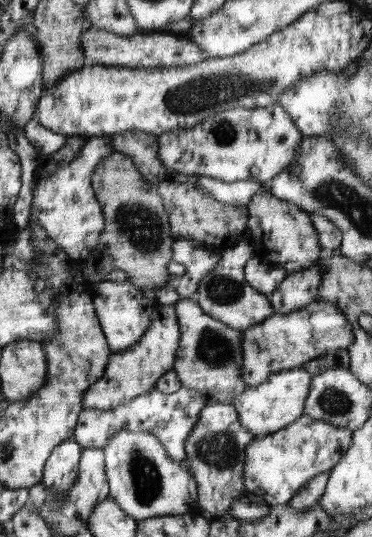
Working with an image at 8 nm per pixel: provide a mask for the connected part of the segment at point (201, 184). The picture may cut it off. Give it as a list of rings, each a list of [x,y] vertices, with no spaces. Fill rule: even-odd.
[[[195,175],[194,177],[197,180],[197,188],[209,192],[215,200],[223,202],[225,207],[235,205],[249,209],[249,202],[253,199],[253,194],[257,194],[263,186],[263,183],[253,180],[227,183],[227,181],[205,177],[205,175]]]

